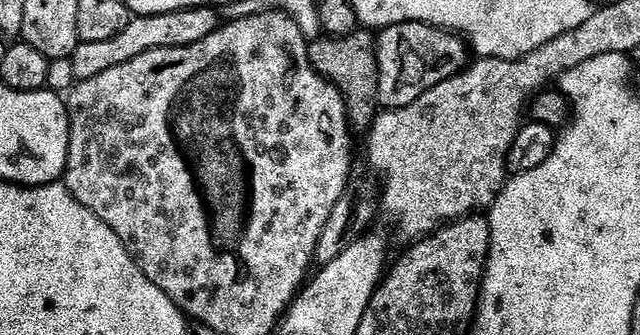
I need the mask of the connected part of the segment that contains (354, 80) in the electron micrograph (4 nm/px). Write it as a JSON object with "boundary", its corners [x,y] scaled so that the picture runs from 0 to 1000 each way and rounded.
{"boundary":[[[559,84],[542,110],[502,107],[502,116],[484,128],[483,176],[495,218],[531,263],[541,299],[547,373],[559,403],[572,403],[592,337],[588,104],[578,87]]]}

